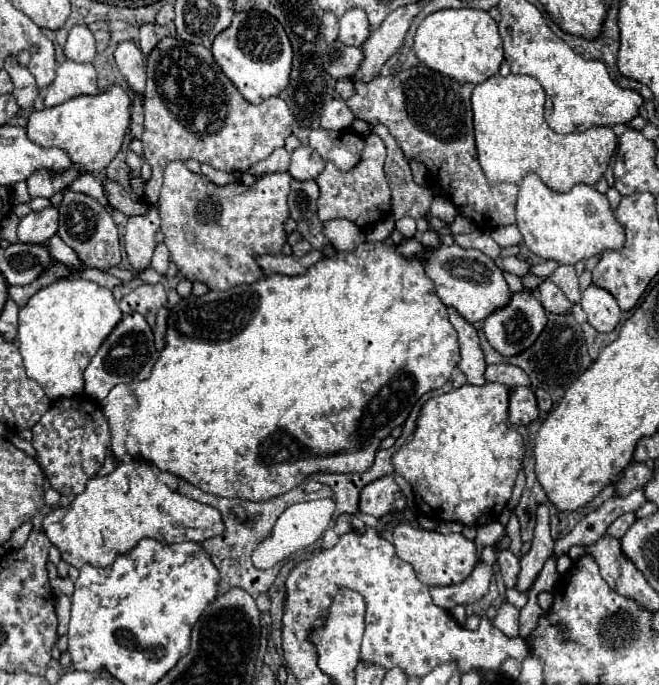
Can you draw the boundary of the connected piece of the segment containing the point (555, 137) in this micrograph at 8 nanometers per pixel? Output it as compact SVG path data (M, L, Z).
M513 73L507 77L493 75L491 79L479 83L473 89L471 103L473 103L477 159L491 185L495 185L495 183L519 185L521 179L529 171L535 171L547 187L551 187L553 191L559 191L559 193L567 193L579 183L595 185L603 177L603 173L617 149L617 135L613 133L611 127L591 127L583 133L569 133L569 135L555 133L545 121L545 91L539 85L539 81L529 75L513 75Z

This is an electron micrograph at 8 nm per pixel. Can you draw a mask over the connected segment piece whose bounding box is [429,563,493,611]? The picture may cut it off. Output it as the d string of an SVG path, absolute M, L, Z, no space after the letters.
M479 563L465 581L457 585L447 585L447 587L431 587L429 591L431 591L433 603L447 611L453 609L455 605L469 605L487 593L491 575L493 575L493 569L487 563Z

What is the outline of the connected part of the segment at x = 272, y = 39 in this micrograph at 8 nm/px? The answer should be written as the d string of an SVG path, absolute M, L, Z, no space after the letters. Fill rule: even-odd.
M241 11L235 13L231 27L221 31L213 41L213 57L223 73L233 81L241 95L249 103L261 103L269 97L279 95L289 85L293 49L285 29L273 15L263 11Z

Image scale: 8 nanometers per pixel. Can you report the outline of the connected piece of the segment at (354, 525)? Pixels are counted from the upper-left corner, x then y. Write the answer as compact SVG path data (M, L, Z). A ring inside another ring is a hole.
M341 515L333 527L333 531L337 535L345 535L349 531L357 531L357 533L365 533L365 523L357 517L357 515Z

